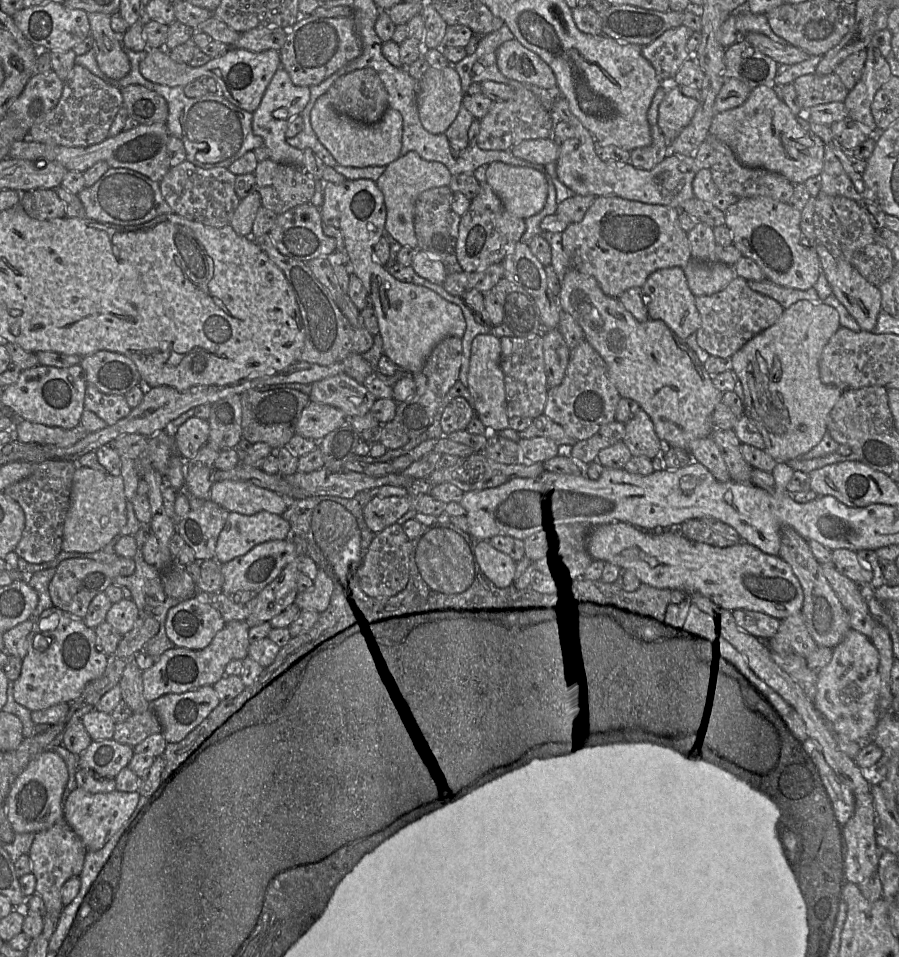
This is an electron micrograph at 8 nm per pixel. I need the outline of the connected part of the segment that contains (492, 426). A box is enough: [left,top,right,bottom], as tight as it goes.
[467,333,509,432]

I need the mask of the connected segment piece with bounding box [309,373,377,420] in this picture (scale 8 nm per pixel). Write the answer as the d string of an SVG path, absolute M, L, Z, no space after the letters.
M346 373L327 377L311 385L310 401L327 404L343 411L347 420L367 414L377 400L363 384Z

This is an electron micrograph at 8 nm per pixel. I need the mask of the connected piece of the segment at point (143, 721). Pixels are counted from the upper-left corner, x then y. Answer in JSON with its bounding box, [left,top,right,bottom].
[113,708,161,747]

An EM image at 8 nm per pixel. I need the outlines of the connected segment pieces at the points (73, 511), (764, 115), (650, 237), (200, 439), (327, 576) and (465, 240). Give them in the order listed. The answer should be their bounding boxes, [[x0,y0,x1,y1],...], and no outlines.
[[62,467,127,553],[709,86,825,184],[561,197,691,298],[175,416,210,461],[294,569,335,612],[456,182,525,272]]

